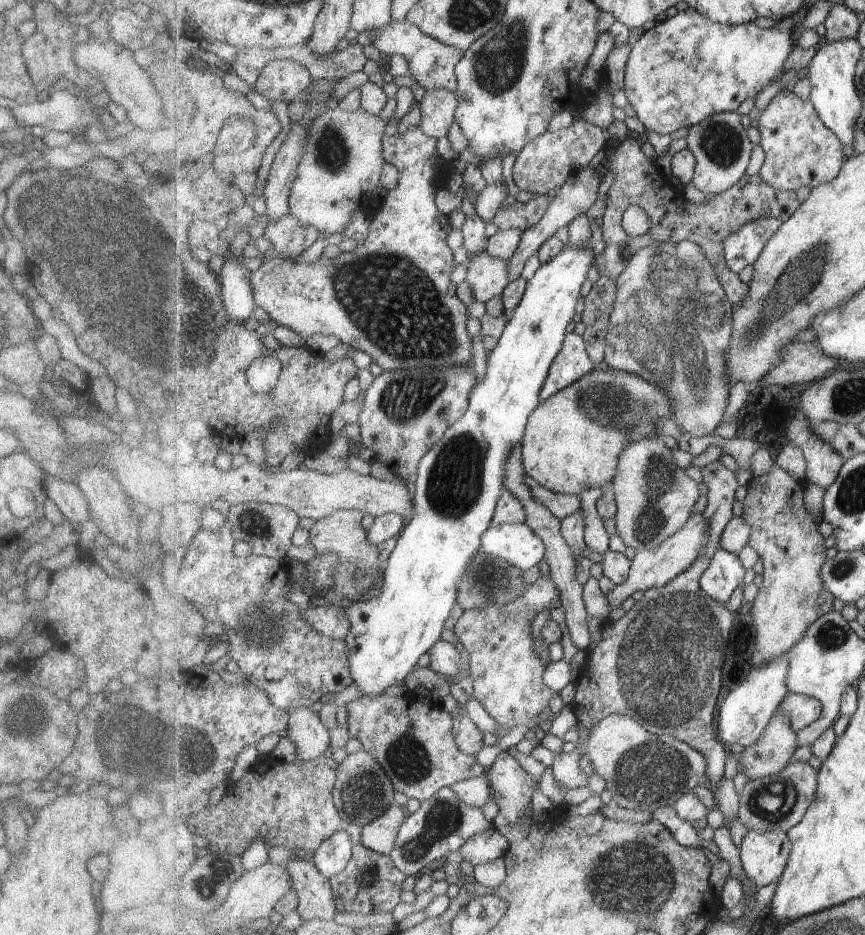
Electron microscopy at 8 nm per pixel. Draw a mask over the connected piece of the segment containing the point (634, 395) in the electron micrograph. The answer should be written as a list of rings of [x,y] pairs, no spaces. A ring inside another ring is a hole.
[[[597,367],[581,380],[542,400],[528,420],[522,440],[523,464],[529,477],[556,493],[580,495],[587,489],[609,488],[619,474],[621,453],[635,441],[655,436],[659,418],[673,414],[671,395],[657,383],[627,371]]]

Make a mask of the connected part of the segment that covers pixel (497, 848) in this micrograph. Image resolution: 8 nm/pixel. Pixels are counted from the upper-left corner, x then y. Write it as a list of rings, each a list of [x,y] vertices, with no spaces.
[[[491,829],[471,837],[459,851],[463,860],[476,866],[503,857],[509,849],[508,838],[497,829]]]

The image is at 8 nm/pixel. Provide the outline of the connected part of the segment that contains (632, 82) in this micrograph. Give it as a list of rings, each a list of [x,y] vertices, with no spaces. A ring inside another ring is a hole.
[[[688,7],[645,31],[633,45],[626,69],[625,95],[646,131],[673,134],[679,128],[690,129],[719,111],[735,111],[747,98],[755,99],[764,88],[785,74],[785,60],[793,47],[791,30],[761,29],[753,22],[741,25],[716,23],[697,9]]]

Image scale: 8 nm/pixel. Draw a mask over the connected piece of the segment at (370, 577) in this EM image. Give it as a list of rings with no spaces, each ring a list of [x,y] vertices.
[[[341,509],[336,510],[324,519],[319,519],[309,530],[309,541],[313,544],[317,554],[337,553],[341,558],[341,564],[336,570],[336,584],[335,588],[331,589],[348,597],[352,602],[360,600],[365,601],[365,596],[369,596],[369,592],[373,592],[373,580],[377,578],[377,570],[381,570],[383,577],[383,570],[386,563],[381,563],[379,560],[379,550],[375,545],[367,542],[367,531],[363,528],[362,520],[367,514],[357,509]]]

